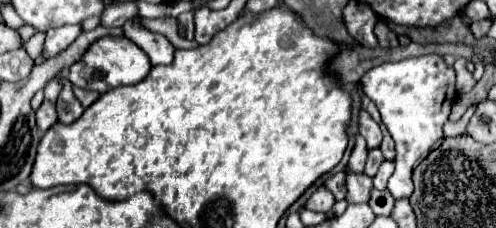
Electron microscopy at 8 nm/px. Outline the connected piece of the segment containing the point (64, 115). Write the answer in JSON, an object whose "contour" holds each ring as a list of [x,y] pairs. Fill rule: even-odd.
{"contour":[[[70,84],[64,86],[64,90],[62,90],[60,98],[58,98],[56,108],[58,108],[58,120],[60,120],[60,122],[76,120],[76,118],[80,118],[82,112],[84,112],[82,104],[74,98],[74,94],[72,94],[72,86],[70,86]]]}

